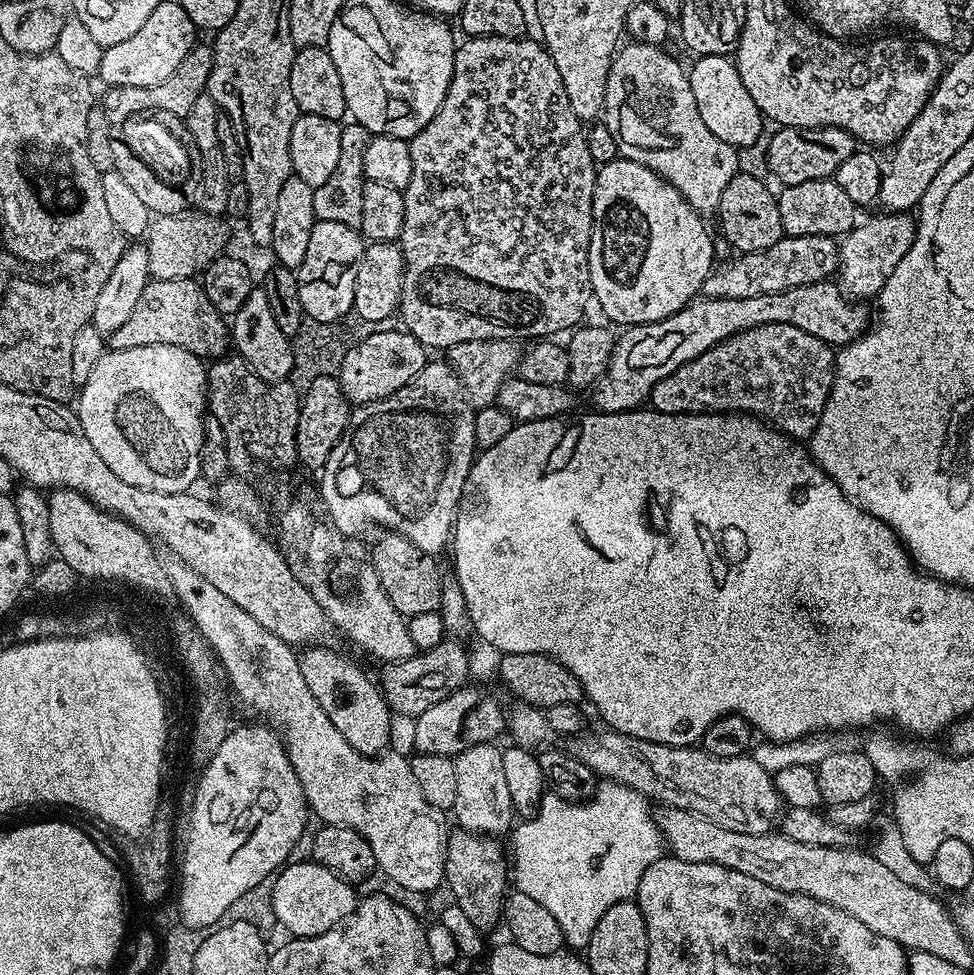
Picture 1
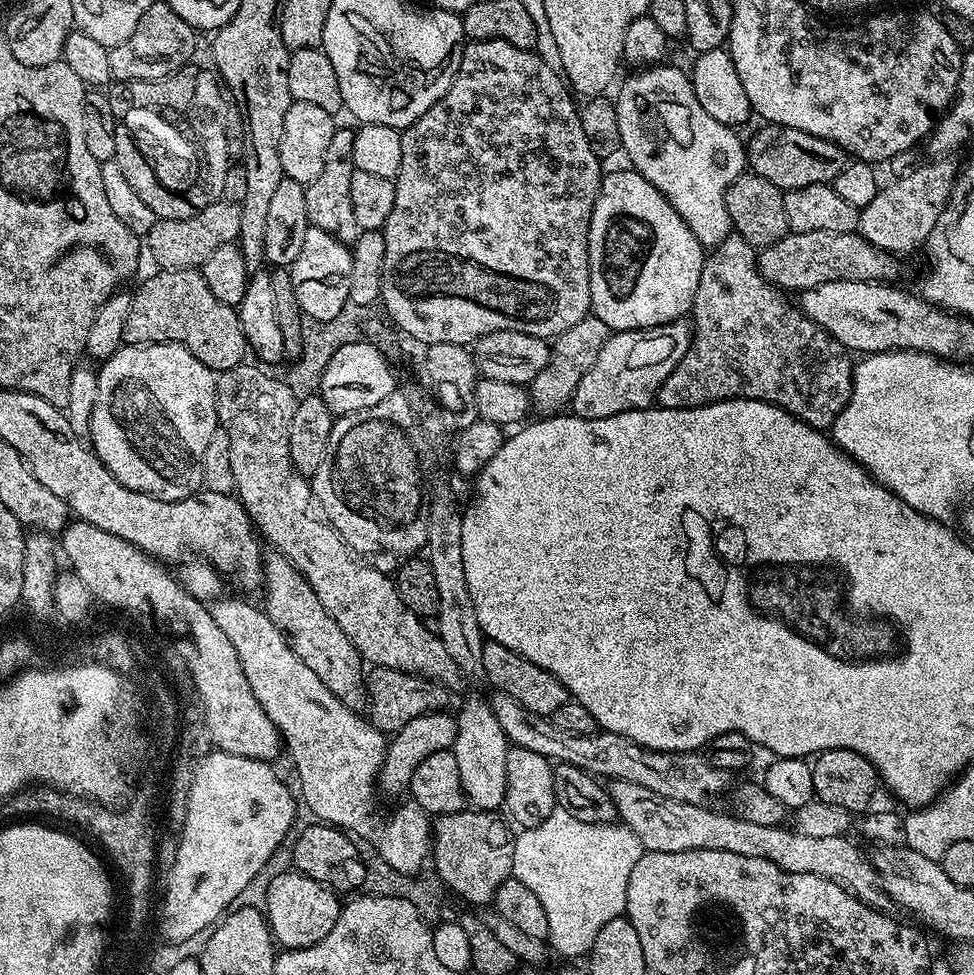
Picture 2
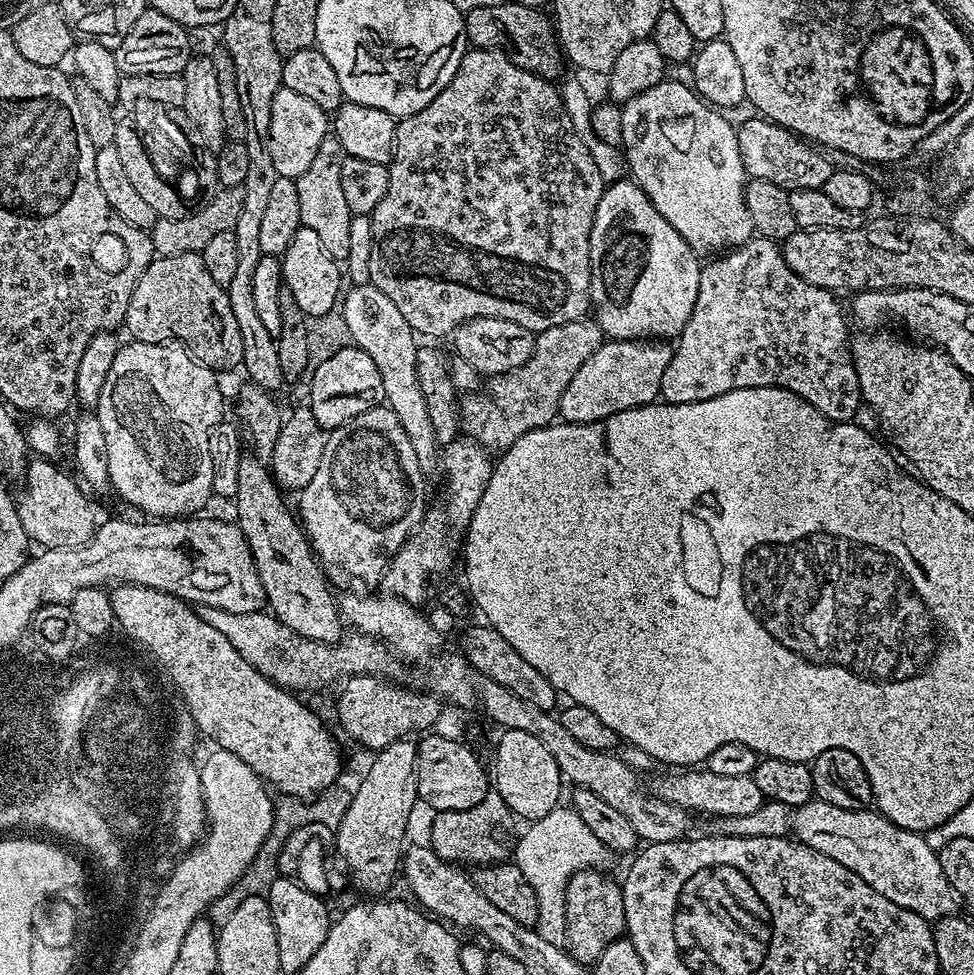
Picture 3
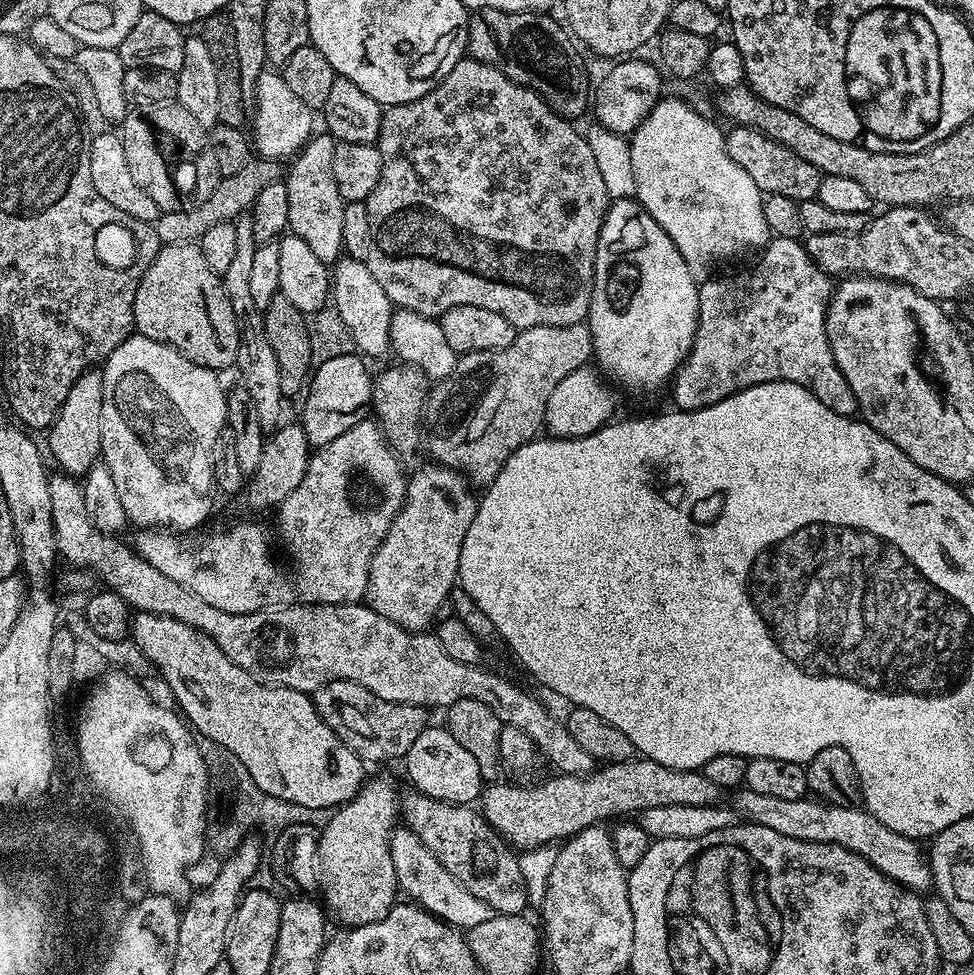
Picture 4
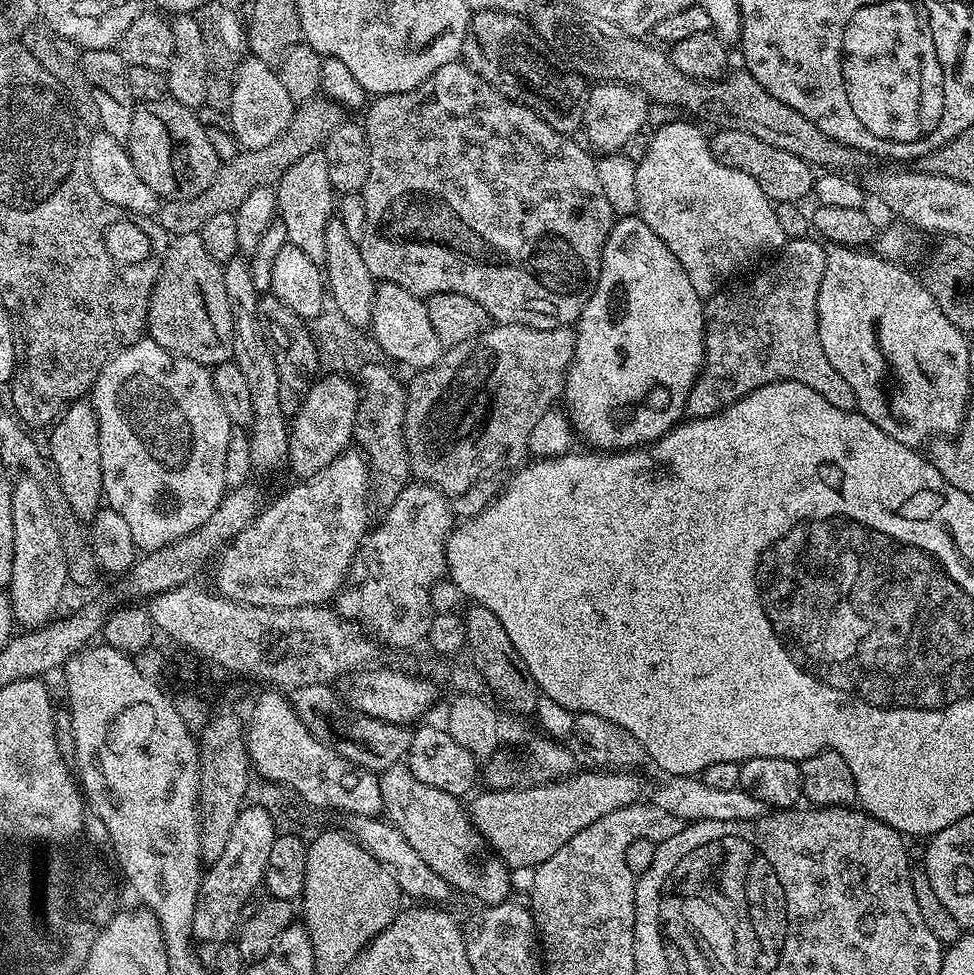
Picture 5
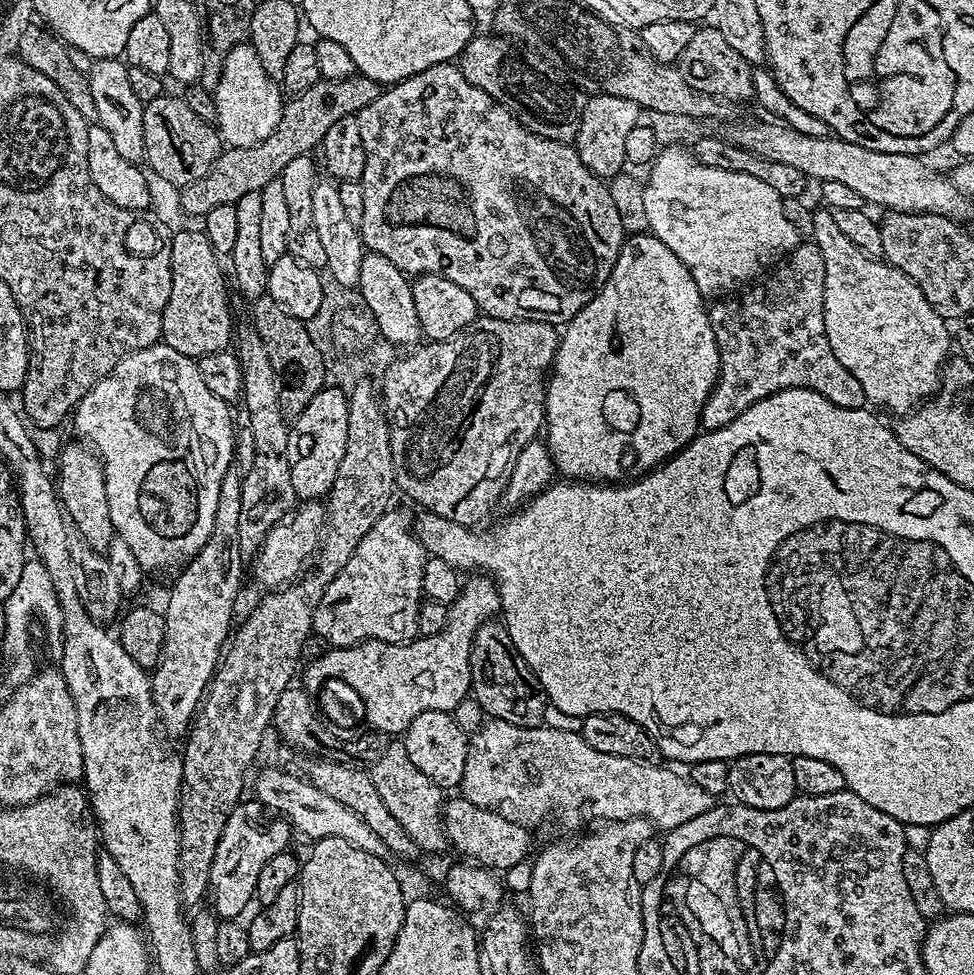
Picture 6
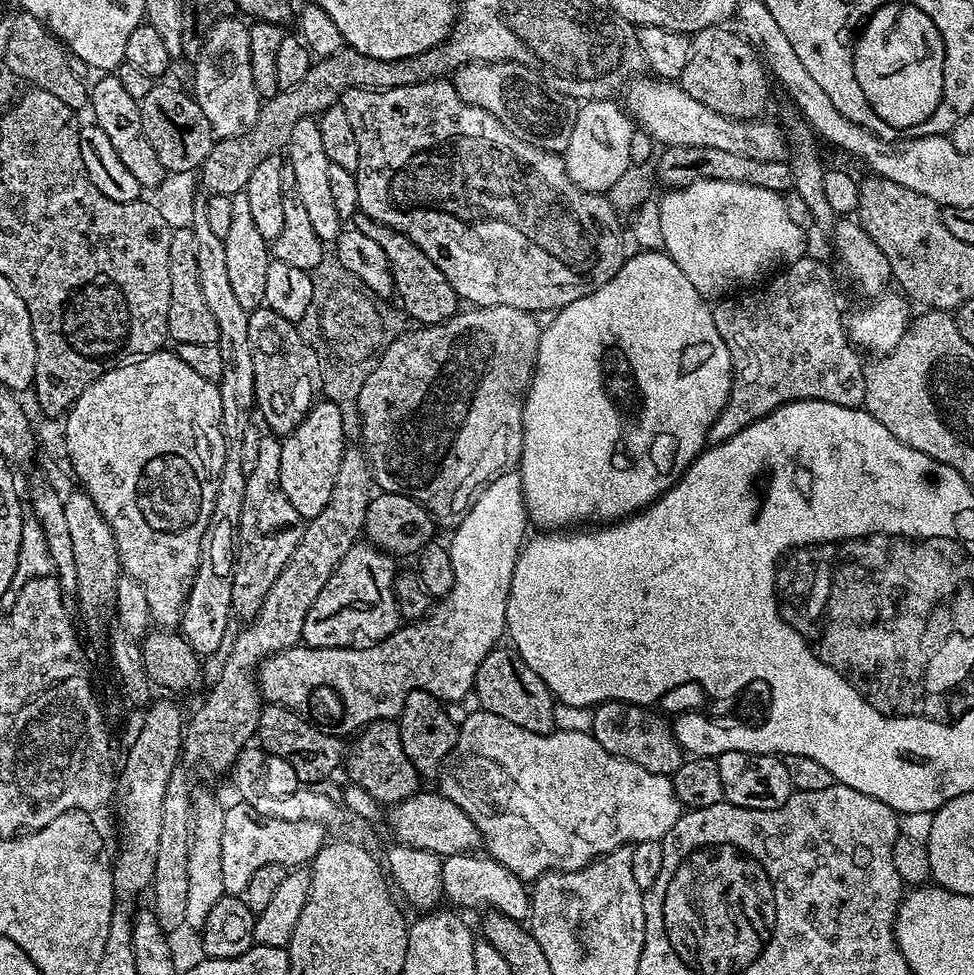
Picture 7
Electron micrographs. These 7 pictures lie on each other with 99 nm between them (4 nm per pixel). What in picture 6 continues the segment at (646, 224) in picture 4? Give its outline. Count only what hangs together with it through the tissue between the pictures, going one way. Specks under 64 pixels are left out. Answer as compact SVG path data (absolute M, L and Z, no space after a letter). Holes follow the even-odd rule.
M632 234L625 239L622 250L618 254L618 262L614 262L614 270L610 274L610 278L607 282L601 286L591 302L588 303L584 309L579 312L575 318L569 320L566 327L563 329L560 345L556 351L556 357L552 363L550 369L550 375L546 381L546 387L544 390L544 422L546 425L546 443L548 445L548 453L552 456L552 462L555 465L557 473L561 477L567 478L572 482L627 482L635 480L638 476L645 476L646 473L651 472L652 469L660 467L661 464L665 464L667 460L672 459L676 453L681 452L684 447L690 443L693 438L701 431L700 426L700 411L702 406L706 402L706 398L712 392L712 388L716 385L716 379L720 373L720 351L716 345L716 339L714 338L714 330L710 326L710 318L708 317L708 308L706 307L706 298L698 290L698 286L694 282L694 278L690 274L690 270L686 270L686 266L678 258L678 254L674 254L670 250L670 246L666 246L658 237L651 234Z

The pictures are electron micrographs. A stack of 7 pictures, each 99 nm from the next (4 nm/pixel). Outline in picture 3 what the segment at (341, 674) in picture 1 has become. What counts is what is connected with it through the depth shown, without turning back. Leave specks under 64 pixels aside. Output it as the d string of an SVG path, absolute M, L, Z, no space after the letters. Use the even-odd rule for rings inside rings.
M248 454L238 462L238 494L234 498L236 504L235 523L240 525L242 534L250 546L250 554L254 558L254 566L258 570L258 578L262 578L262 590L267 607L271 615L280 620L290 630L294 630L302 638L317 640L323 644L334 644L341 639L340 622L342 615L338 607L337 597L332 597L328 589L328 580L325 569L316 558L312 545L309 544L307 535L298 523L297 517L284 505L281 489L273 480L269 469L263 459Z

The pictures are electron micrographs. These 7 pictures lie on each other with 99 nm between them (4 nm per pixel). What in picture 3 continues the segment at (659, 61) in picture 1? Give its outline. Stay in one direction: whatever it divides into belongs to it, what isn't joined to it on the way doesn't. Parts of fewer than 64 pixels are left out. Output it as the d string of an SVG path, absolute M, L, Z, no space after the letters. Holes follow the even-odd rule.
M665 78L660 81L658 86L650 86L650 90L646 90L642 94L635 96L635 98L627 101L627 103L623 105L621 116L624 159L627 161L627 171L630 173L631 179L650 198L654 210L658 210L658 214L662 214L662 218L666 218L666 222L670 222L670 226L674 226L674 230L678 230L678 234L682 234L682 238L689 244L693 252L697 254L703 254L703 252L712 252L708 254L720 254L725 250L739 248L741 244L745 244L745 242L751 240L754 235L750 210L746 210L746 202L744 201L746 173L742 166L742 158L738 154L738 138L736 137L734 124L731 124L731 122L724 117L727 115L725 115L723 111L705 104L704 101L696 95L695 91L693 91L687 83L685 84L686 85L679 84L676 80Z

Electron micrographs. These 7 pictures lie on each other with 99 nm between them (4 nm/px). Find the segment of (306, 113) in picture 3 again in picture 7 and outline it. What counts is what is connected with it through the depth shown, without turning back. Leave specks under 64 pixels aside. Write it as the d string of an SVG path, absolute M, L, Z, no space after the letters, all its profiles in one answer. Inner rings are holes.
M225 18L207 29L200 48L200 61L195 61L194 95L206 122L217 137L240 136L249 132L260 116L262 101L250 74L249 25L243 19Z

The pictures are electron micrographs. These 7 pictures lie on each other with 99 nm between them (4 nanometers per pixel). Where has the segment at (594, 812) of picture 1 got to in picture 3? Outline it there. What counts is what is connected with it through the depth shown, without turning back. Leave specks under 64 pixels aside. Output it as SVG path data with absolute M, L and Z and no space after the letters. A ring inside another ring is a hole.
M557 806L540 820L531 821L514 844L514 863L526 874L526 882L538 894L538 922L535 930L545 942L559 948L566 944L566 888L570 878L581 870L596 870L610 859L610 853L582 822L579 811L567 812Z

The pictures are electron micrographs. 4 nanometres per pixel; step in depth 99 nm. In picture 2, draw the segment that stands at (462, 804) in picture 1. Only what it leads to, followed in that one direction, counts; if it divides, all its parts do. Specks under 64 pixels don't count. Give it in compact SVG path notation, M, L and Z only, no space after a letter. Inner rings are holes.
M469 695L463 705L464 720L456 716L456 740L450 751L458 758L467 803L473 809L496 810L505 803L507 794L506 760L510 745L487 699L474 695Z

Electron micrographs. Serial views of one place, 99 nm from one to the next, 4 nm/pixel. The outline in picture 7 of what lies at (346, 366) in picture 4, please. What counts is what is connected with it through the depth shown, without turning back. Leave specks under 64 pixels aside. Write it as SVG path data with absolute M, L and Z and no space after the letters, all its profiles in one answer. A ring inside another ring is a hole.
M321 399L313 404L307 418L290 435L283 437L280 446L282 490L290 500L290 506L294 506L305 521L313 520L322 514L322 510L326 510L326 502L330 502L330 494L334 490L334 478L338 478L338 466L346 447L344 416L340 410L339 403Z

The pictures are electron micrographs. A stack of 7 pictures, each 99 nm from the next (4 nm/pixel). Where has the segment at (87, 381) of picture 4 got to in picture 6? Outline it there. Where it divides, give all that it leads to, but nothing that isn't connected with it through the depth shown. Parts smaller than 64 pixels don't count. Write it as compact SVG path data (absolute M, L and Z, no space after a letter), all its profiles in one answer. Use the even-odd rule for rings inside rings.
M65 443L60 452L58 459L60 477L55 477L55 490L67 519L77 527L87 546L104 554L113 540L117 539L114 522L110 522L110 501L106 499L104 465L87 443L75 443Z

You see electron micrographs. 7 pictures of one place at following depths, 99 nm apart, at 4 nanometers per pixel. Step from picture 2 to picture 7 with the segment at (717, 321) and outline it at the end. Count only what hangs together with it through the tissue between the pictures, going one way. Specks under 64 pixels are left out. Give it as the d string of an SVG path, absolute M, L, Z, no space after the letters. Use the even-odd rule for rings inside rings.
M805 258L787 265L767 282L721 299L712 308L712 317L714 326L718 326L718 334L722 334L722 342L726 342L726 350L730 350L732 389L726 406L710 426L709 445L734 438L746 430L746 426L795 400L821 400L847 408L863 405L865 365L860 364L861 353L848 338L846 320L843 315L840 317L836 292L832 289L832 272L822 261Z

